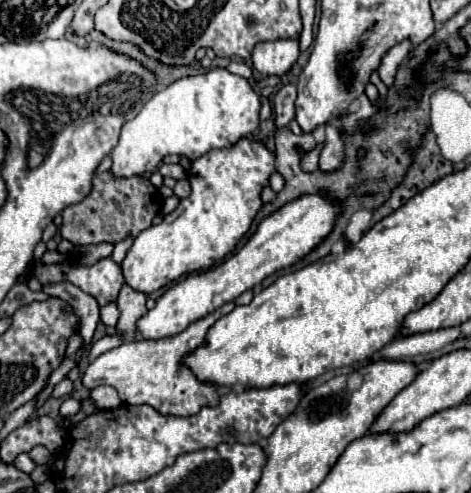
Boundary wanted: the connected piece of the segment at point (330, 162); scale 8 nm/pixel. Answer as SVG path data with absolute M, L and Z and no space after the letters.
M338 119L326 123L324 127L326 127L326 141L320 153L320 165L322 165L322 171L334 171L342 165L342 157L344 157L342 141L338 135Z

